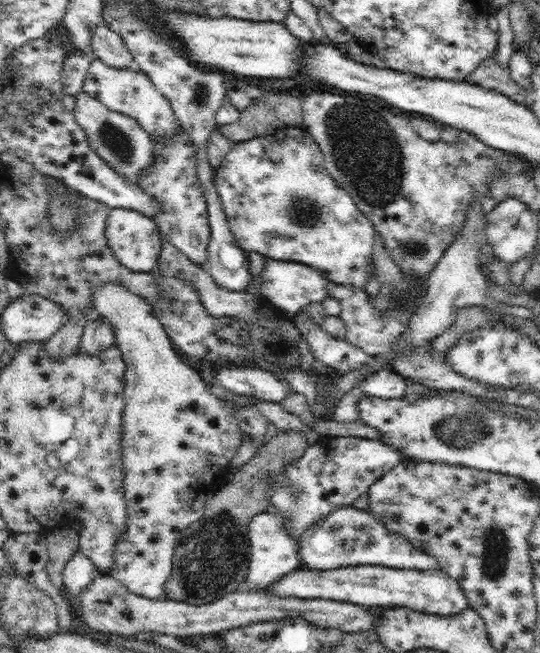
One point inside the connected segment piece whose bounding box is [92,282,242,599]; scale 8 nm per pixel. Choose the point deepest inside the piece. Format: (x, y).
(178, 439)

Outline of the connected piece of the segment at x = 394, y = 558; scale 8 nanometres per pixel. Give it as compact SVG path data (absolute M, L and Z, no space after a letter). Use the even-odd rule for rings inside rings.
M351 505L333 510L320 522L312 524L299 541L300 561L303 567L316 570L334 570L356 565L382 565L400 570L419 571L438 568L437 558L424 554L398 533L390 533L372 513Z

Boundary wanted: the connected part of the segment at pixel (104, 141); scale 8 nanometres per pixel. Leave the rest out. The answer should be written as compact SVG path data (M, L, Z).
M83 90L75 94L73 114L76 123L86 133L86 140L88 141L88 145L90 145L90 150L98 153L98 156L102 160L106 161L116 173L122 175L128 181L132 183L137 182L146 171L149 171L153 167L153 148L155 142L138 125L138 122L134 118L110 110L97 98L92 98Z

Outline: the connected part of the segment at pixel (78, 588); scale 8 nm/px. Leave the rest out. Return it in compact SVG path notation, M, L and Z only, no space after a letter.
M76 550L72 558L66 562L63 572L63 596L71 606L73 616L82 619L82 608L80 608L80 596L86 592L91 582L103 572L90 562L90 557L82 550Z

